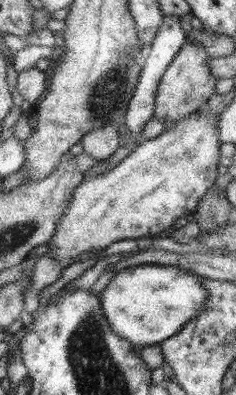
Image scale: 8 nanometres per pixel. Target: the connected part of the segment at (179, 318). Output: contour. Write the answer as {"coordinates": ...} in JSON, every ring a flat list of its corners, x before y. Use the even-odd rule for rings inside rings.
{"coordinates":[[139,264,120,271,112,278,103,290,102,305,115,333,129,343,145,348,161,345,178,335,182,328,202,311,202,306,206,304,206,298,209,296,210,293,203,288,201,277,189,270,165,264]]}

